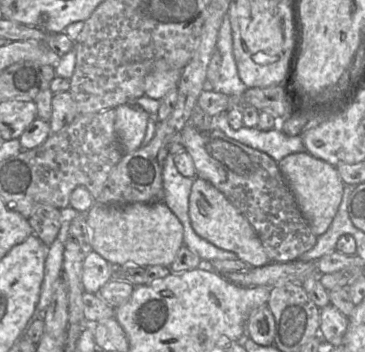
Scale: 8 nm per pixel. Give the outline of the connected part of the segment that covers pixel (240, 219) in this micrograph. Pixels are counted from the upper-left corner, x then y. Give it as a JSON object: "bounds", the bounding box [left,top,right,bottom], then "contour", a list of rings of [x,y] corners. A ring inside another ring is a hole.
{"bounds":[189,177,270,267],"contour":[[[195,177],[189,196],[189,217],[193,230],[203,239],[226,251],[234,252],[251,267],[270,263],[264,247],[249,223],[239,210],[210,182]]]}

